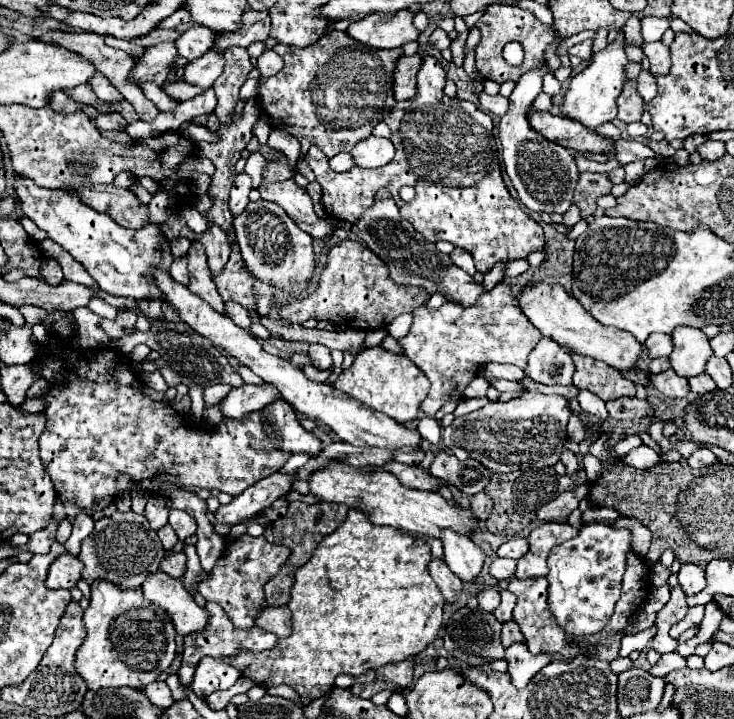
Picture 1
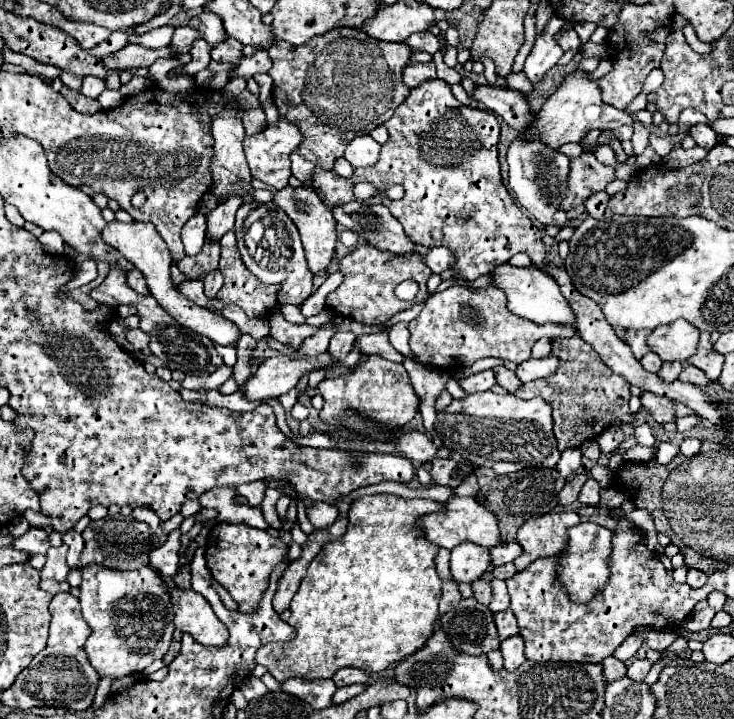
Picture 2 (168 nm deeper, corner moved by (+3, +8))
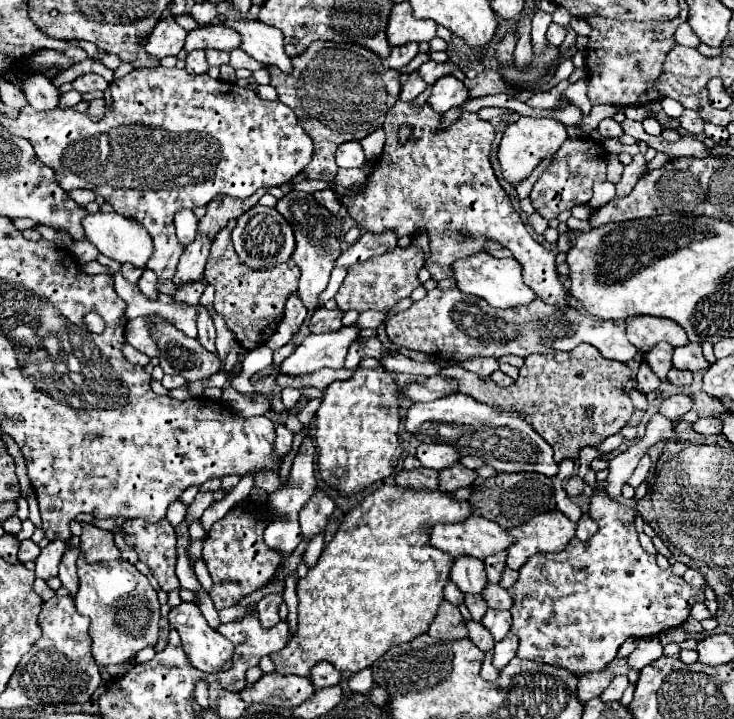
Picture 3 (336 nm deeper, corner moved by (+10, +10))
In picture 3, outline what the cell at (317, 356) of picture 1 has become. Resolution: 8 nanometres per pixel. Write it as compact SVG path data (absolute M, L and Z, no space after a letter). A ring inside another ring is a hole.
M320 307L312 317L310 317L310 331L312 333L328 333L328 331L338 331L342 327L342 317L344 311L342 309L326 309Z

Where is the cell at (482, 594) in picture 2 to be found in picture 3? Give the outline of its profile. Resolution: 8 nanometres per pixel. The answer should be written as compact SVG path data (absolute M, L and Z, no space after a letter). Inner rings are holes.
M472 595L464 597L464 605L468 607L468 611L470 611L474 621L480 621L484 617L486 609L488 609L488 605L486 605L486 601L482 597L472 597Z

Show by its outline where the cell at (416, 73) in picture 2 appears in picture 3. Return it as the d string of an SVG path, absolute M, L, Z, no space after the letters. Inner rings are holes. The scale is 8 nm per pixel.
M430 59L430 61L426 61L418 71L420 71L422 79L424 79L428 85L432 85L432 83L436 83L440 77L450 75L454 69L456 69L456 67L454 67L454 63L450 63L450 61L436 63L436 61Z

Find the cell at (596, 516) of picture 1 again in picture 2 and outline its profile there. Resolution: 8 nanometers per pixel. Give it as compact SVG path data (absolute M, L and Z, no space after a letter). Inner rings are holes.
M575 511L549 513L537 519L529 519L517 533L517 543L523 547L523 555L513 563L517 571L523 571L527 565L541 557L559 555L563 543L567 543L567 529L577 525L581 517Z

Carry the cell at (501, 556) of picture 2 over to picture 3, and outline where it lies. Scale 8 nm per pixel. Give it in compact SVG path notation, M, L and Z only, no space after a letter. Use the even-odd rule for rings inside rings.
M506 551L504 553L498 553L498 555L492 555L488 557L488 561L484 561L486 565L486 571L488 571L488 581L490 583L500 583L500 577L502 577L502 571L506 567Z

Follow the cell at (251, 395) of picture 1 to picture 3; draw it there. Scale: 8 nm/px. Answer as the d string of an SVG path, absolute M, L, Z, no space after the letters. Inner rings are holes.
M356 323L342 327L340 331L308 335L302 345L280 365L280 373L312 373L324 367L340 369L344 367L346 353L350 345L358 339L360 327Z

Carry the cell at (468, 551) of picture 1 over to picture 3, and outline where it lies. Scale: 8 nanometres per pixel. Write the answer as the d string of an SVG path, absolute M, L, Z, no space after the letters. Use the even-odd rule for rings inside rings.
M458 557L452 565L450 579L456 583L456 587L466 595L480 595L484 587L488 585L486 569L482 561L476 561L474 557Z

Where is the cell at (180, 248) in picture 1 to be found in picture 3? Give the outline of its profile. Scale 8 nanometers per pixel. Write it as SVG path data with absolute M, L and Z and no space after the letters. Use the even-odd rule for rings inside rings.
M200 281L200 285L184 285L174 293L176 303L186 303L186 305L196 305L200 301L200 295L204 293L206 281Z

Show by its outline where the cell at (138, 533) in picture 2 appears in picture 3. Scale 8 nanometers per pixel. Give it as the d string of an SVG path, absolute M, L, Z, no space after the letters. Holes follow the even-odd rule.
M82 523L80 551L84 553L84 557L90 563L120 559L120 551L114 543L114 533L102 531L102 529L94 527L92 523Z

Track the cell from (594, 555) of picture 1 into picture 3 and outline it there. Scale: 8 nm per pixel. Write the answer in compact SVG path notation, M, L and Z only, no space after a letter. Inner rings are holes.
M584 519L584 521L578 523L576 537L578 537L578 539L590 539L596 531L598 531L598 525L596 525L592 519Z

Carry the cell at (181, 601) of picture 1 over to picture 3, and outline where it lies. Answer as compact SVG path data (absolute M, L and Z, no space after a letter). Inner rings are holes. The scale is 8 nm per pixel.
M180 603L178 607L174 607L174 609L170 611L168 621L170 621L172 629L178 631L180 639L182 639L182 649L184 649L188 661L190 661L196 669L200 669L200 671L204 671L204 673L218 673L218 671L230 669L230 667L226 667L226 665L232 661L232 655L234 655L232 643L230 643L226 637L222 637L218 631L214 631L214 629L206 623L206 619L204 619L204 615L200 613L200 609L198 609L196 603Z

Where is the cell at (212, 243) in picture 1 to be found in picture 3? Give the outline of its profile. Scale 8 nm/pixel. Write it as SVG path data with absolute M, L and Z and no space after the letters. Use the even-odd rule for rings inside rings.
M198 305L198 317L196 317L196 321L198 321L198 341L200 341L200 345L208 353L214 353L218 357L218 351L216 351L216 345L214 345L214 341L216 341L214 323L210 319L210 313L202 305Z

